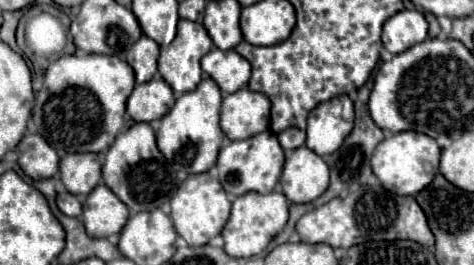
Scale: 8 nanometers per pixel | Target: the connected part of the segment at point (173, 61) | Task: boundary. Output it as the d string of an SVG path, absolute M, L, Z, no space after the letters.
M179 20L177 36L159 56L159 74L175 94L197 88L203 78L201 58L213 48L213 40L201 22Z

